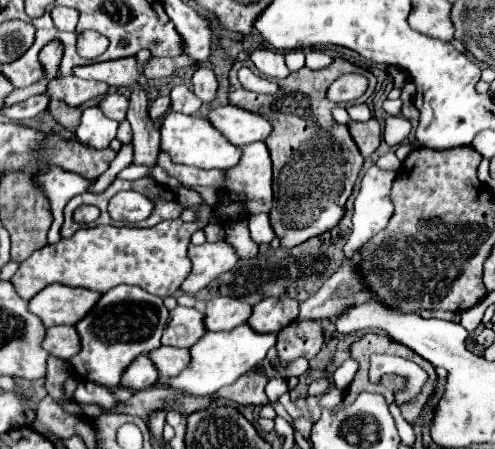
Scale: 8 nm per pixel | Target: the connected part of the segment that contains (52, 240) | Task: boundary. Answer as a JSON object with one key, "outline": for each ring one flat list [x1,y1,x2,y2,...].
{"outline":[[42,168,34,180,36,180,36,184,40,184,44,188,44,194,50,200,54,222,48,232,48,244,56,244,60,240,62,210,64,210,66,202,72,196,86,192,90,182,86,178,76,176,76,174,66,174,62,168]]}

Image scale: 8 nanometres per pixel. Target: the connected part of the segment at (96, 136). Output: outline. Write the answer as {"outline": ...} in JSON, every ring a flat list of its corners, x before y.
{"outline":[[90,106,82,112,76,138,86,146,104,150,116,138,116,130,118,130,118,122,108,120,98,106]]}

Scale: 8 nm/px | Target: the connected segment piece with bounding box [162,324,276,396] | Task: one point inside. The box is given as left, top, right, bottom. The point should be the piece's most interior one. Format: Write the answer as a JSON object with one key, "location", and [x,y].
{"location":[223,357]}

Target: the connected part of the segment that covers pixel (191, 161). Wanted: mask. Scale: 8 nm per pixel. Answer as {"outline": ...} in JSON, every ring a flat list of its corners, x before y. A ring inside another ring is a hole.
{"outline":[[168,112,166,120,162,120,162,142,160,150,168,152,174,162,186,164,186,166,196,166,196,168,220,168,228,170,240,162,242,150,234,146,220,130,216,130,208,118,198,118,198,116,186,116,186,114,176,114]]}

